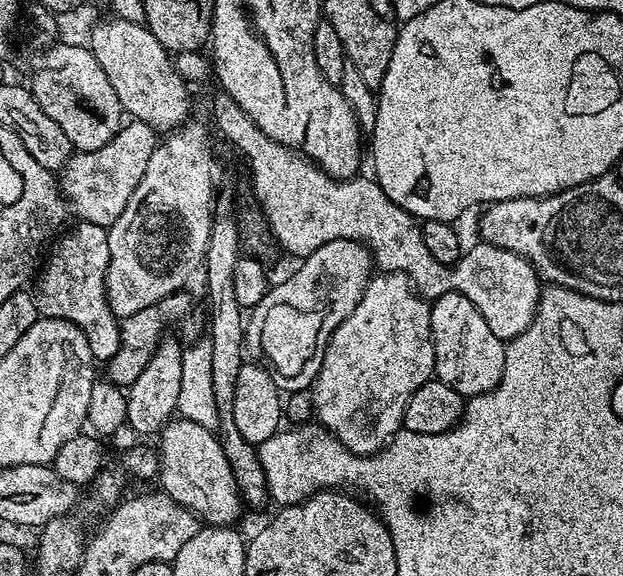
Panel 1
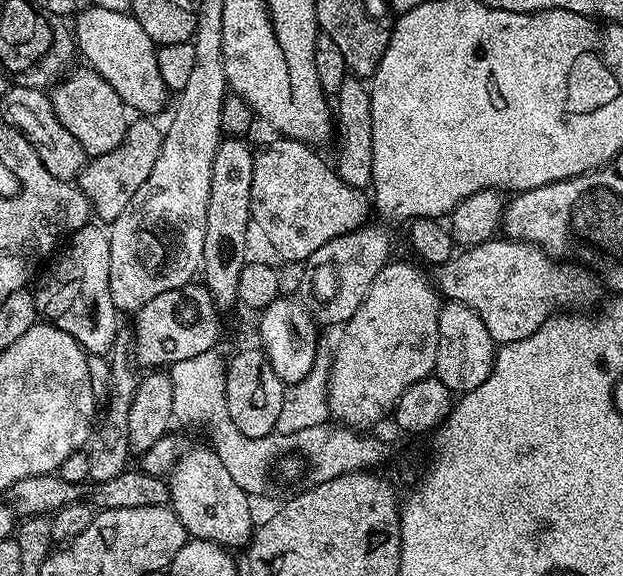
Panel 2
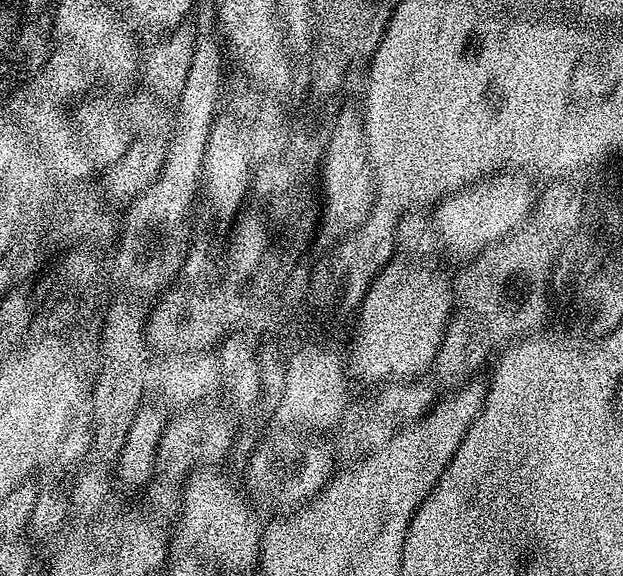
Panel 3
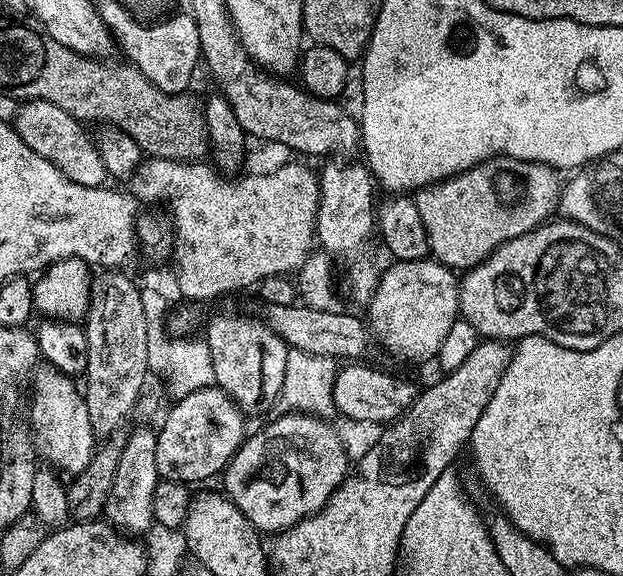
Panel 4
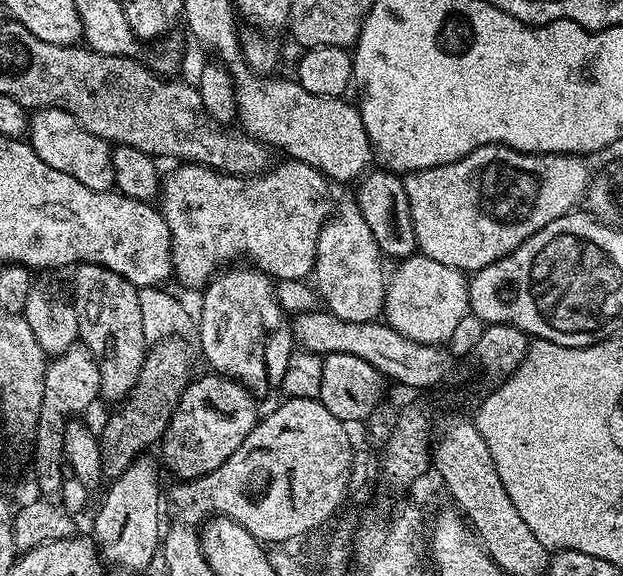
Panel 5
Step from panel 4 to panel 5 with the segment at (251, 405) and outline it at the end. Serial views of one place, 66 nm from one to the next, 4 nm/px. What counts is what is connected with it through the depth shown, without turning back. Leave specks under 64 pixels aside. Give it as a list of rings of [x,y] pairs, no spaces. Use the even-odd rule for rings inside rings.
[[[228,266],[208,281],[202,295],[198,346],[212,367],[209,369],[238,381],[257,397],[275,393],[293,356],[294,337],[289,317],[276,301],[273,277],[255,266]]]

